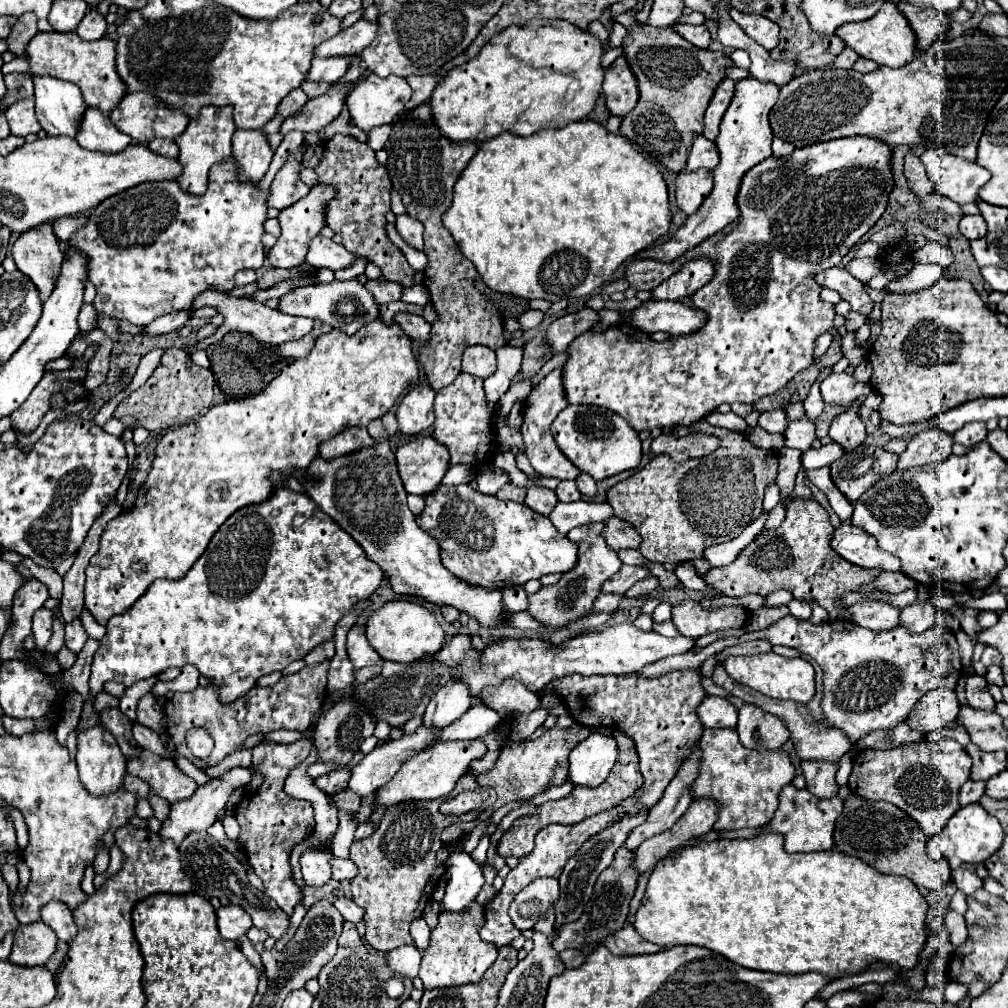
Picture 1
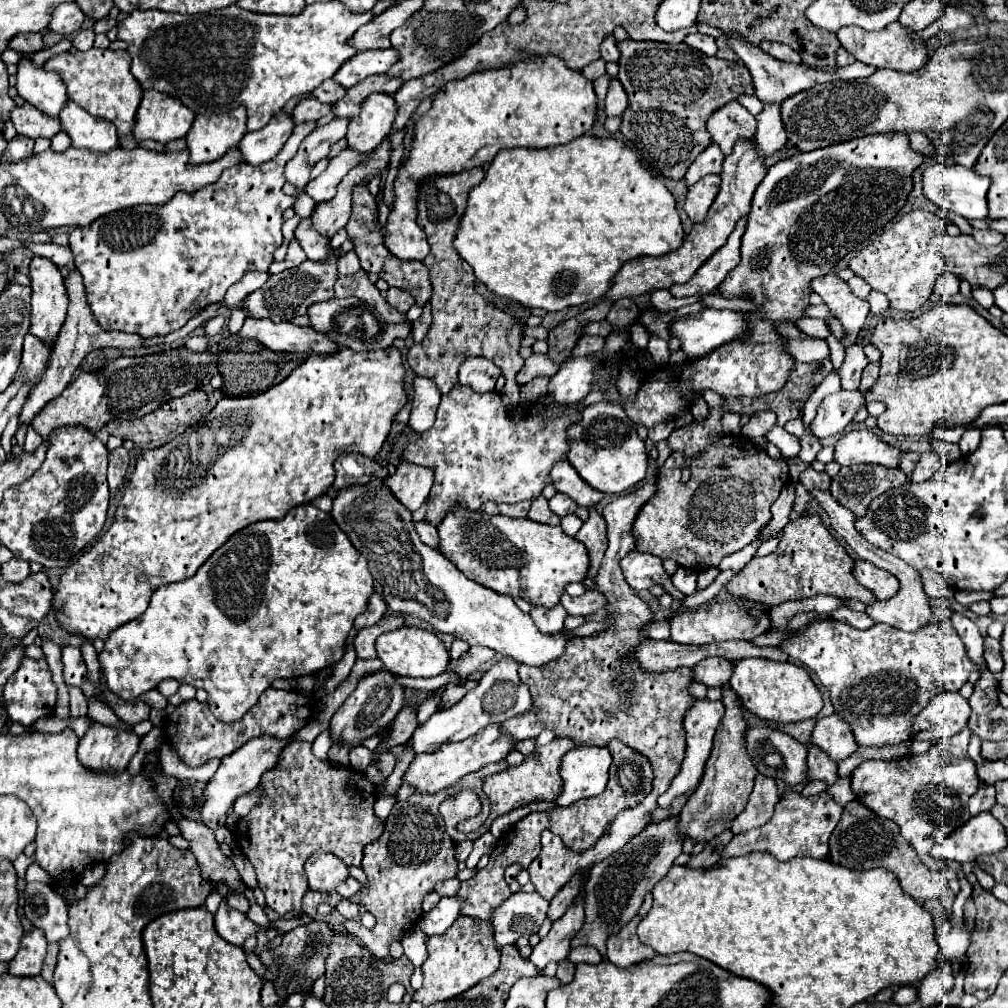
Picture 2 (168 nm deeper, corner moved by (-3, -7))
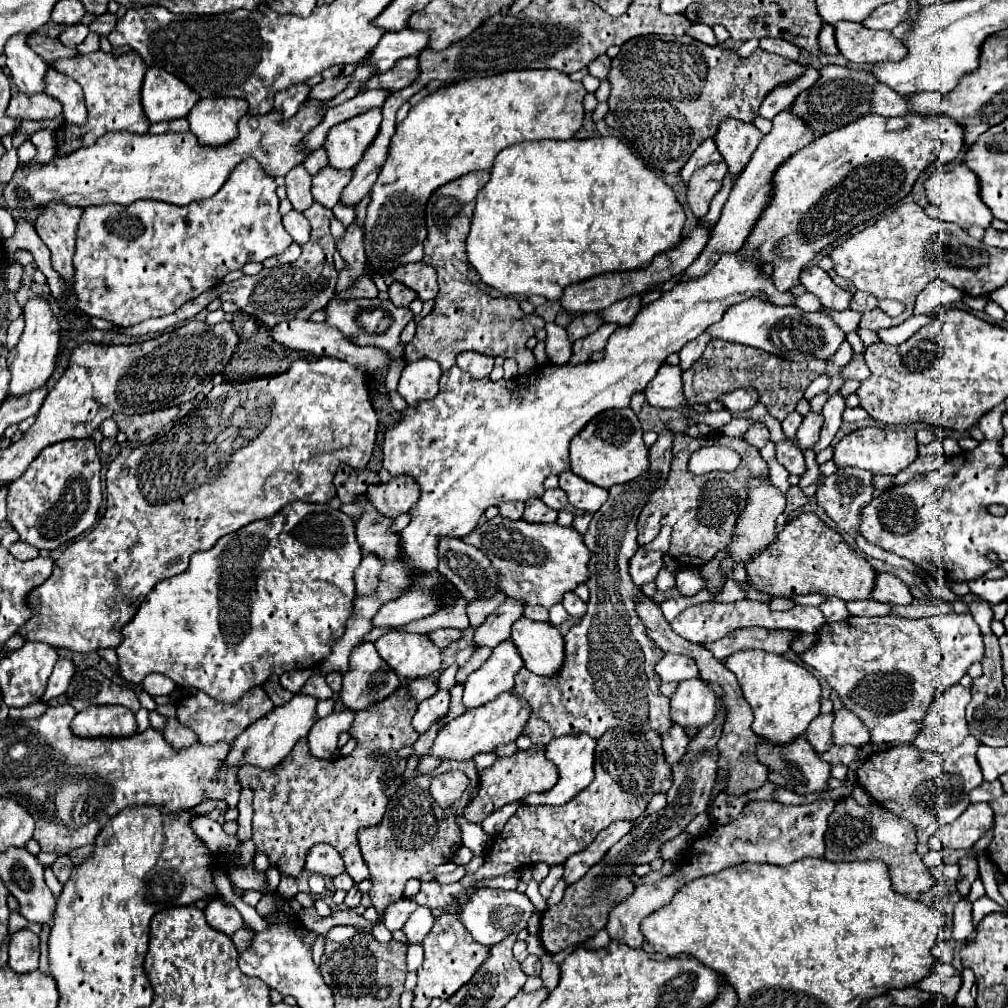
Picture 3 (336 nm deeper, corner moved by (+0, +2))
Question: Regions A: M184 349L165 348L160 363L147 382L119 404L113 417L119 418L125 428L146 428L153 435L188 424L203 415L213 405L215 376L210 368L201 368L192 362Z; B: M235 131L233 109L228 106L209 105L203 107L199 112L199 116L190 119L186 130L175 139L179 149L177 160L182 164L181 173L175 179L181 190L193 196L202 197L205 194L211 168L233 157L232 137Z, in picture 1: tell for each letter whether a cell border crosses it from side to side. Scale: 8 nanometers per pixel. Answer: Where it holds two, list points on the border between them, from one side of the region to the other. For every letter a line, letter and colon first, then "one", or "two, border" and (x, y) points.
A: one
B: one

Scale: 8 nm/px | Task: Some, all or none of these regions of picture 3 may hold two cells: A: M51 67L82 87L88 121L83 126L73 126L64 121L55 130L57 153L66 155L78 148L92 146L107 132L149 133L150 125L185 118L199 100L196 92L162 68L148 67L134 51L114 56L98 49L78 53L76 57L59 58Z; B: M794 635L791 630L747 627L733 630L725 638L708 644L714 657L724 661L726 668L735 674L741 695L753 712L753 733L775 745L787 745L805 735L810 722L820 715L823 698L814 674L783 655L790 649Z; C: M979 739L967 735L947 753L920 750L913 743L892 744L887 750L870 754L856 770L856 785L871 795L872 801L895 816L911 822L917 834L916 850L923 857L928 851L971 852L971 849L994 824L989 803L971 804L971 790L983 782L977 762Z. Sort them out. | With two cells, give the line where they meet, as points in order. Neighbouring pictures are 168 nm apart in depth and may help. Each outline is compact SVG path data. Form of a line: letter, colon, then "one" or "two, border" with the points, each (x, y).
A: two, border (149, 67), (142, 78), (140, 102), (145, 118), (151, 124)
B: two, border (782, 655), (765, 649), (745, 648), (737, 649), (724, 661)
C: two, border (970, 803), (954, 819), (950, 822), (945, 822), (931, 836), (928, 842), (930, 849)

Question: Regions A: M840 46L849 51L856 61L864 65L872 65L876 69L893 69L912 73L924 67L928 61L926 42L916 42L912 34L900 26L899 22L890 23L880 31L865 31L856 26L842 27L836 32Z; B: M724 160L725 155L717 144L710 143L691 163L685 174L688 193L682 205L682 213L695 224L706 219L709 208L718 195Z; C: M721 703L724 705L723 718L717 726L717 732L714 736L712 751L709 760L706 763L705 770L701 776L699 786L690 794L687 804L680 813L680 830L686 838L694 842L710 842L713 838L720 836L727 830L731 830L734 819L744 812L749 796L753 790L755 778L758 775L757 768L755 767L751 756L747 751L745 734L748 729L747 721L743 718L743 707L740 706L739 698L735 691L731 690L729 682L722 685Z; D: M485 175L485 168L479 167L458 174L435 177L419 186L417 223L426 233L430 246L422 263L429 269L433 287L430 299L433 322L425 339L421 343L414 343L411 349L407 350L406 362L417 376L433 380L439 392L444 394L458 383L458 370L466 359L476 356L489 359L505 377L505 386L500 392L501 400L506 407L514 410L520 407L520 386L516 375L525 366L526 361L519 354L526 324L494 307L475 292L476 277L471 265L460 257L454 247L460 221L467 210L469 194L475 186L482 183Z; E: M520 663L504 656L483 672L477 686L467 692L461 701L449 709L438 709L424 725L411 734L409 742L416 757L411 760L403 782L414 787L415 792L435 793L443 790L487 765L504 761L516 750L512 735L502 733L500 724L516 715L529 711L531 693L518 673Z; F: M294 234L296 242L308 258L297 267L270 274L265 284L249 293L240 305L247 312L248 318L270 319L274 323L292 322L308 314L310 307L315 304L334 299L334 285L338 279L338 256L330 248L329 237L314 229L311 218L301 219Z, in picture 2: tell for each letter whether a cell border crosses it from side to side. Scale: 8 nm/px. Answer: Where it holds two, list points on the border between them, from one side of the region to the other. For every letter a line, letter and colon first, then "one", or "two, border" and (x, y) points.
A: one
B: two, border (720, 174), (705, 174), (688, 186)
C: one
D: one
E: two, border (499, 724), (487, 724), (462, 740), (447, 742), (436, 750), (416, 755)
F: two, border (330, 248), (327, 251), (326, 258), (321, 261), (307, 258)

